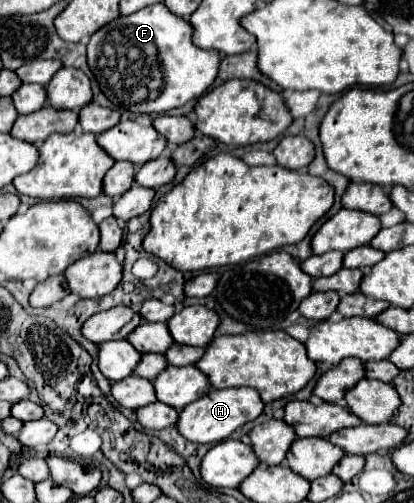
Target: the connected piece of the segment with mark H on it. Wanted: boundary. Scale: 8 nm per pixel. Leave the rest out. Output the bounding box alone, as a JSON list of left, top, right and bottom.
[178,387,264,443]

